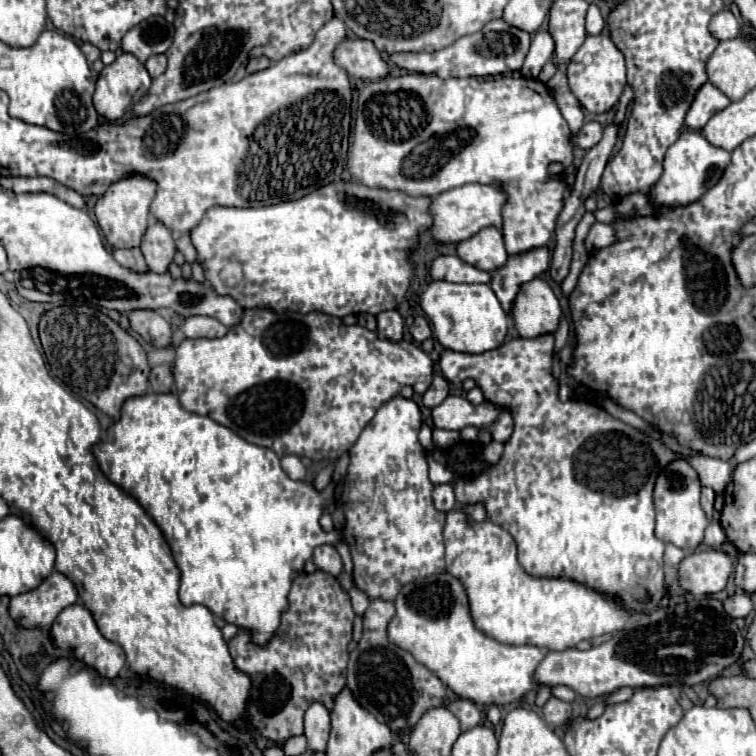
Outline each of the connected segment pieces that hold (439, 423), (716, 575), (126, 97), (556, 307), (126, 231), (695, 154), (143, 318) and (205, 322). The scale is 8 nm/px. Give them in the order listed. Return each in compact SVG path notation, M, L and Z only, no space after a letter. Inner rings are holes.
M448 396L442 404L432 410L432 420L436 428L444 430L462 430L466 426L474 426L480 430L480 446L492 442L490 424L498 418L498 408L490 402L482 402L472 406L464 396Z
M726 540L720 550L702 550L684 556L678 566L678 584L694 596L720 592L732 572L732 558L738 550Z
M118 52L118 58L110 66L104 66L104 70L98 76L96 90L94 90L94 108L96 108L96 112L102 118L110 120L110 122L124 118L130 104L132 104L132 98L136 96L136 92L144 94L150 88L150 80L152 78L150 78L150 74L148 74L148 70L142 62L138 62L132 54Z
M542 278L524 282L510 310L510 320L522 338L536 338L556 332L560 316L562 308L558 298Z
M134 174L112 184L108 192L98 198L96 208L94 208L96 220L100 224L100 230L106 236L106 242L112 248L134 248L142 244L142 236L150 224L148 210L154 200L154 194L156 194L156 184L140 174Z
M682 132L680 138L668 148L664 156L664 172L660 180L650 188L648 196L652 204L662 208L676 208L676 206L688 206L696 200L700 200L724 174L726 166L730 164L730 152L724 148L712 146L700 132Z
M132 310L128 318L132 330L136 330L146 342L154 344L156 348L170 346L170 322L164 316L160 316L158 310Z
M190 316L186 318L182 332L186 338L220 338L228 332L228 328L210 316Z

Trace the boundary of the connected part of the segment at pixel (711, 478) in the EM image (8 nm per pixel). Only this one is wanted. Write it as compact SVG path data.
M694 454L694 456L688 458L688 462L698 472L702 486L710 486L716 492L722 492L726 488L726 484L730 482L732 466L726 460L718 460L718 458L708 458L708 456L702 456L702 454Z

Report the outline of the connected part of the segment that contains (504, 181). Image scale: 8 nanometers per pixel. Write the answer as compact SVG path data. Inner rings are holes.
M404 74L404 76L388 76L382 80L374 80L368 82L364 86L364 90L358 96L358 112L356 112L356 128L354 128L354 142L350 146L348 152L348 170L352 174L354 180L358 180L360 184L368 186L368 188L388 188L388 190L400 190L400 192L408 192L408 196L436 196L440 192L450 190L452 186L464 186L470 182L476 184L496 184L500 188L504 188L504 192L508 192L508 200L504 204L504 224L502 224L502 234L504 234L504 244L506 244L506 252L508 254L520 254L526 252L530 248L538 248L538 246L546 246L552 236L554 236L554 228L556 228L556 220L558 214L564 208L564 182L550 178L548 176L548 164L550 162L560 162L564 166L572 164L572 142L570 142L570 128L566 124L566 120L562 118L552 94L548 92L548 88L532 78L512 78L512 76L494 76L494 78L482 78L482 82L478 78L448 78L442 80L434 74Z

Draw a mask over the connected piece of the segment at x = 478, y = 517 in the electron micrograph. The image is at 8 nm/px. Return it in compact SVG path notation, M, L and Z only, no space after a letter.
M472 504L472 506L462 506L462 510L470 516L470 522L482 522L486 520L486 510L482 504Z

